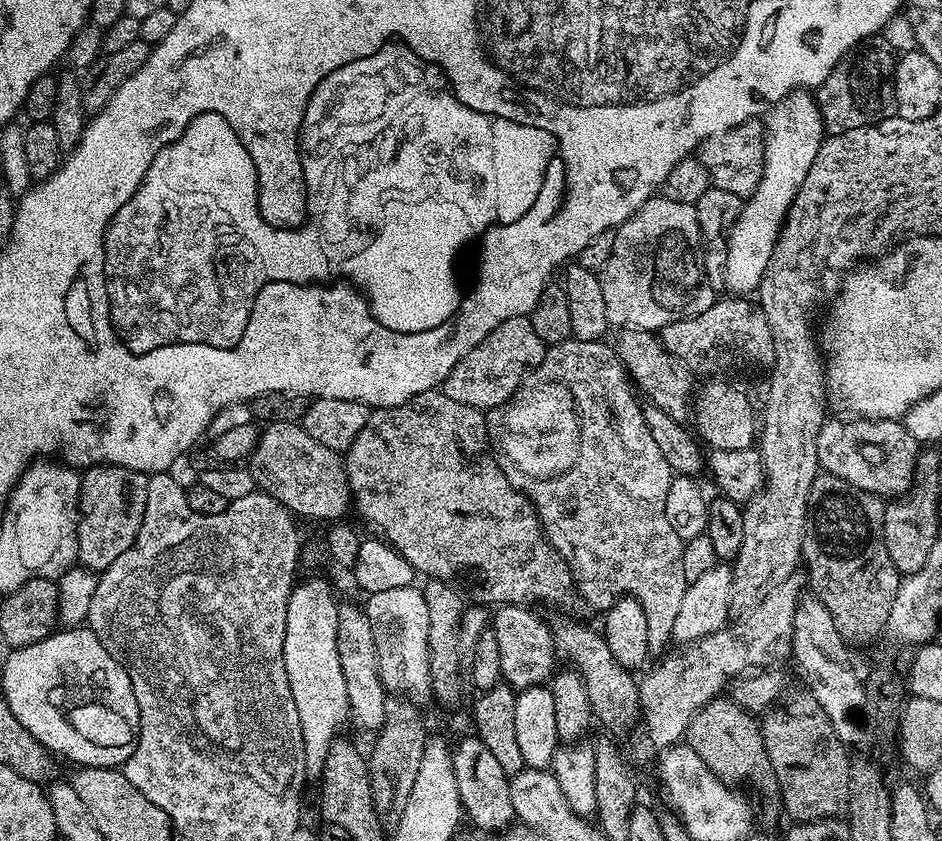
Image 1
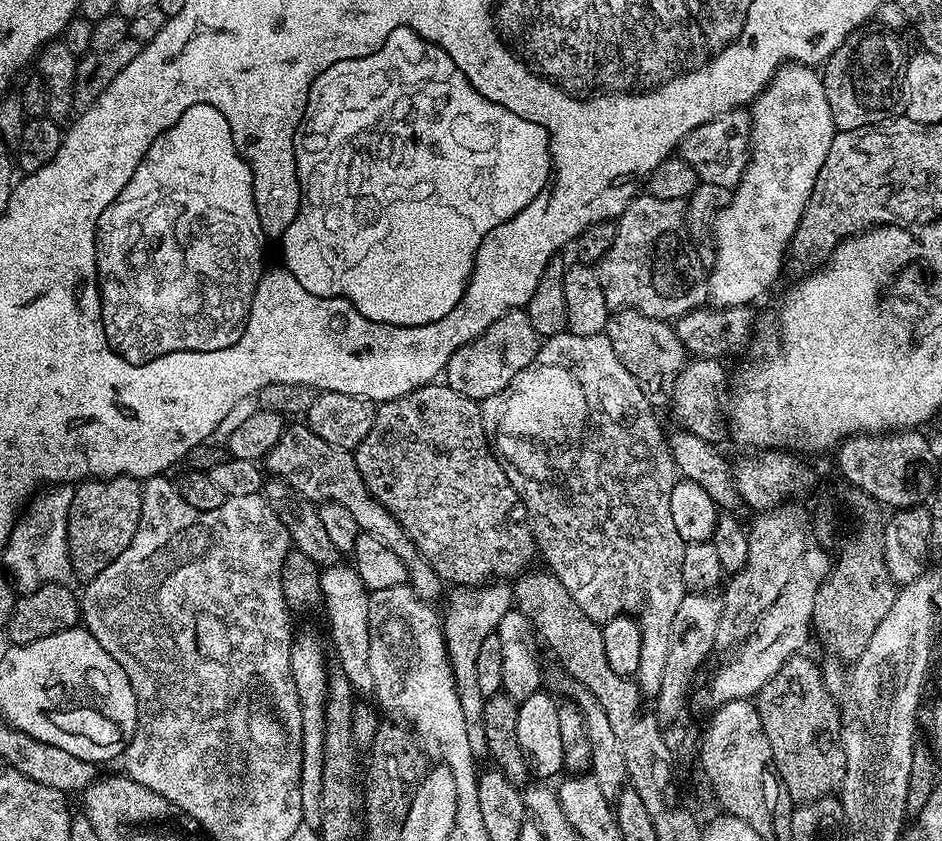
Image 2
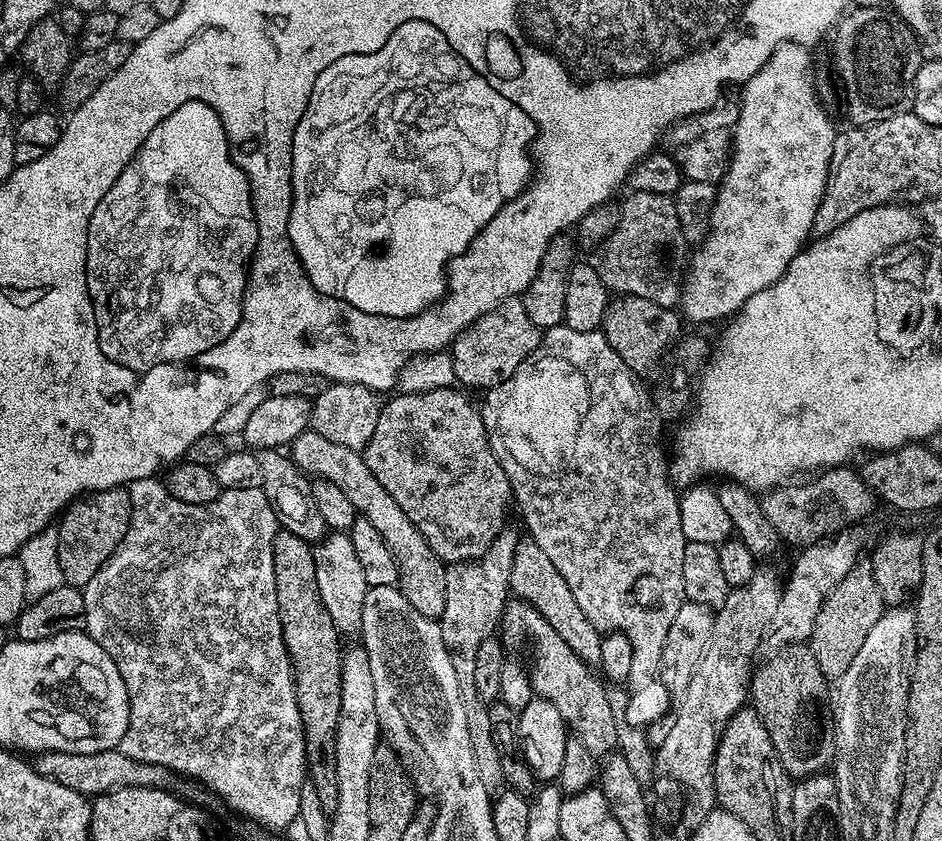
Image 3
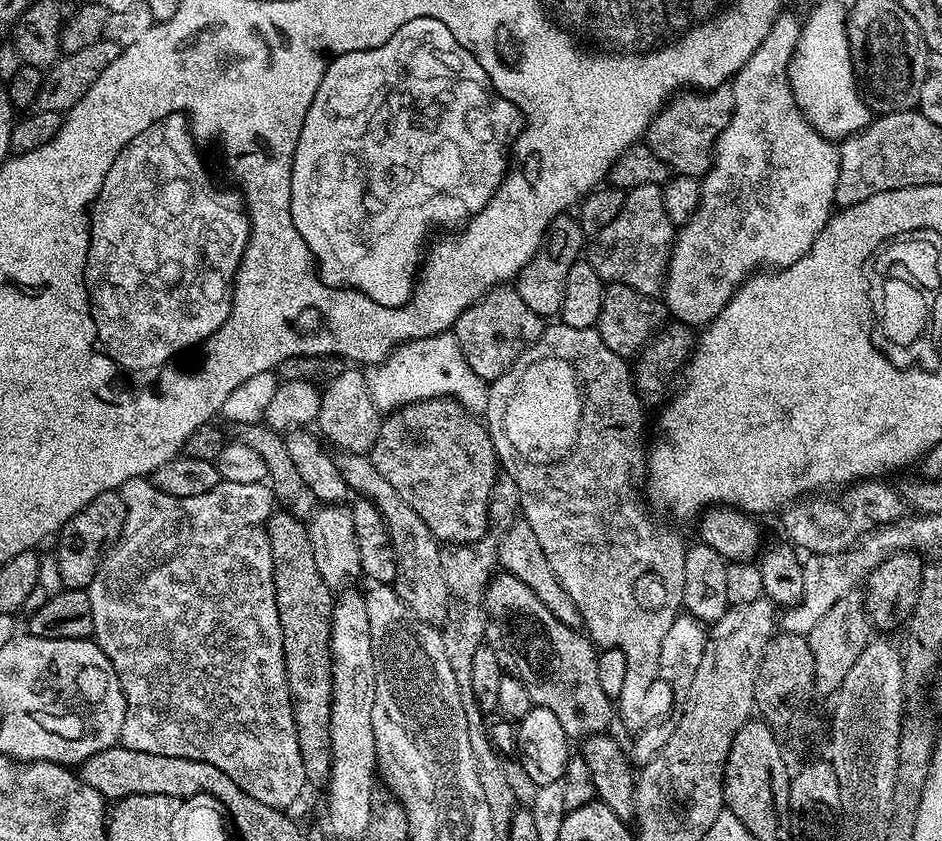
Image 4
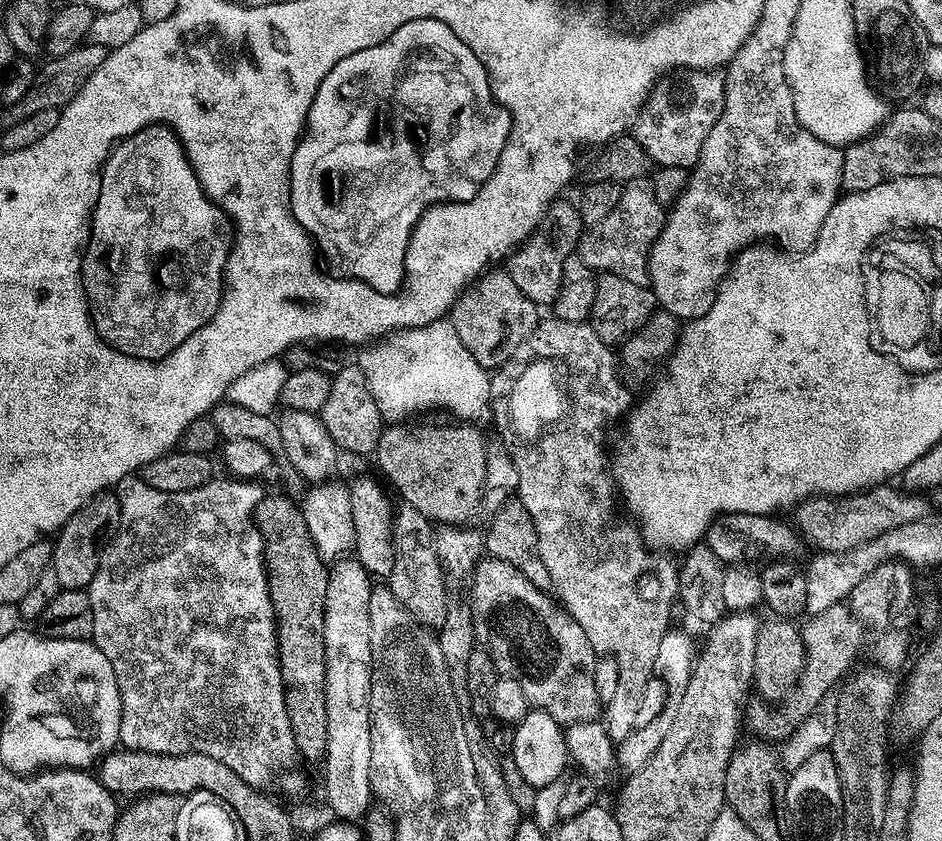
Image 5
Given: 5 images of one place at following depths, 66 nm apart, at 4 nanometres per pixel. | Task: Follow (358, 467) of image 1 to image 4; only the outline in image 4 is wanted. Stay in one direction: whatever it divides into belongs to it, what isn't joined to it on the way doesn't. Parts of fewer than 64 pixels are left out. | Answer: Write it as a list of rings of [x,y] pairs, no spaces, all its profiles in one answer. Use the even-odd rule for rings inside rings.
[[[439,396],[433,400],[419,400],[413,404],[408,404],[405,408],[398,408],[394,412],[389,412],[381,419],[380,433],[378,434],[378,442],[372,447],[370,459],[372,465],[378,470],[378,474],[382,474],[382,478],[386,478],[386,482],[390,482],[390,486],[394,486],[394,490],[398,490],[402,502],[409,504],[418,514],[418,518],[422,518],[422,522],[426,522],[426,526],[434,535],[437,541],[443,542],[448,546],[458,544],[473,545],[480,542],[484,536],[484,531],[488,528],[488,503],[492,500],[492,483],[496,480],[496,468],[498,472],[498,460],[496,464],[496,448],[497,445],[489,434],[487,427],[483,423],[480,424],[473,413],[464,409],[456,400],[450,400],[446,396]]]

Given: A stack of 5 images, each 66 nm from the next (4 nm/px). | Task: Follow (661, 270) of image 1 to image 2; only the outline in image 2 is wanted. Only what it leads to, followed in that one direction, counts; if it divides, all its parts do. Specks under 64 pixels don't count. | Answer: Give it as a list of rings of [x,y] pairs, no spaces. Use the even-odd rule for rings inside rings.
[[[637,194],[615,226],[614,246],[598,262],[609,309],[628,309],[672,322],[708,300],[706,269],[688,233],[681,201]]]

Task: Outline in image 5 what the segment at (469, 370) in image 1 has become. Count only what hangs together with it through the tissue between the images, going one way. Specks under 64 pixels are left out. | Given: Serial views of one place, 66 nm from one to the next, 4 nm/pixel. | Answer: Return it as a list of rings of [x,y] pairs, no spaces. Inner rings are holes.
[[[507,271],[483,273],[471,286],[461,292],[452,306],[450,319],[462,346],[474,354],[474,358],[483,368],[495,370],[504,364],[526,342],[526,338],[535,330],[538,323],[538,305],[530,302]]]

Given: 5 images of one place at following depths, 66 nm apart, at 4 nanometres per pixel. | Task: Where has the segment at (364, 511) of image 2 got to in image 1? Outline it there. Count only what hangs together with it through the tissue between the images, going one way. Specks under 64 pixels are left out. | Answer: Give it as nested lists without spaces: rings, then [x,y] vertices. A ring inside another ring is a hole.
[[[269,423],[261,431],[260,440],[248,457],[246,467],[252,471],[257,489],[273,496],[293,517],[309,516],[312,520],[336,522],[352,504],[352,491],[341,453],[310,438],[303,423]]]

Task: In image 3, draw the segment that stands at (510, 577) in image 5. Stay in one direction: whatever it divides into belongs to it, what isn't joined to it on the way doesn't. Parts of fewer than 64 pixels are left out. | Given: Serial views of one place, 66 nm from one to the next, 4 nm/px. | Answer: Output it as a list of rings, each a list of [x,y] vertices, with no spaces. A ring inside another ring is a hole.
[[[509,599],[500,618],[498,639],[524,665],[533,693],[558,709],[569,733],[580,740],[592,756],[604,758],[617,751],[620,728],[614,710],[610,710],[605,685],[597,673],[578,658],[558,634],[554,634],[554,628],[542,618],[542,614],[538,614],[538,610],[534,610],[534,606],[525,600]]]

